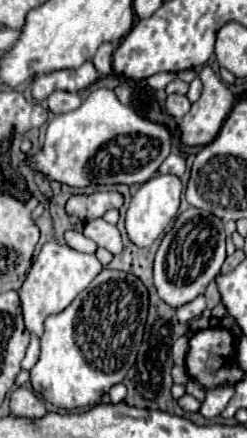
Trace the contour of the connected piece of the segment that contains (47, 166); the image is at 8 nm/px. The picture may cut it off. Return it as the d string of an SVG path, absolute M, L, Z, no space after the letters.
M99 88L93 90L85 102L67 114L55 116L45 134L43 148L33 156L35 170L41 170L49 180L57 180L69 184L73 188L83 188L85 184L143 184L153 178L163 164L163 160L171 154L171 132L161 122L151 122L149 118L139 116L131 106L119 102L113 90Z

